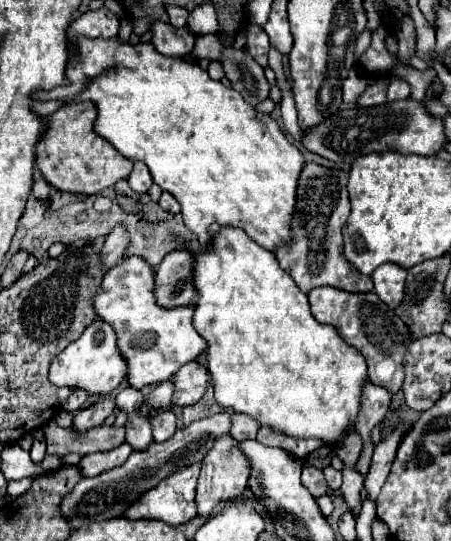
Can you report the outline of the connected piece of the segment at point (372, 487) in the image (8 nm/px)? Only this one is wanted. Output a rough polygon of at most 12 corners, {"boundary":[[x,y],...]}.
{"boundary":[[400,423],[382,439],[364,477],[368,499],[376,501],[394,461],[398,443],[408,431]]}

